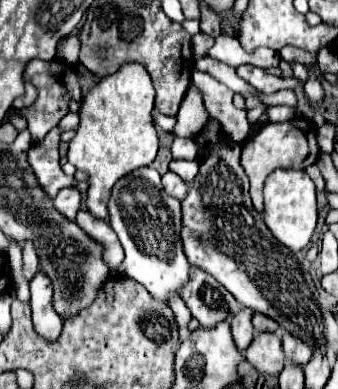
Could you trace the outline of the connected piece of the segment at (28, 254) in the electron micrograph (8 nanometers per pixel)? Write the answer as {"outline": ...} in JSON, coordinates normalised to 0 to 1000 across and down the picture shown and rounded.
{"outline":[[[92,625],[68,630],[68,702],[80,717],[98,717],[98,707],[115,697],[115,671],[104,661],[104,640]]]}

